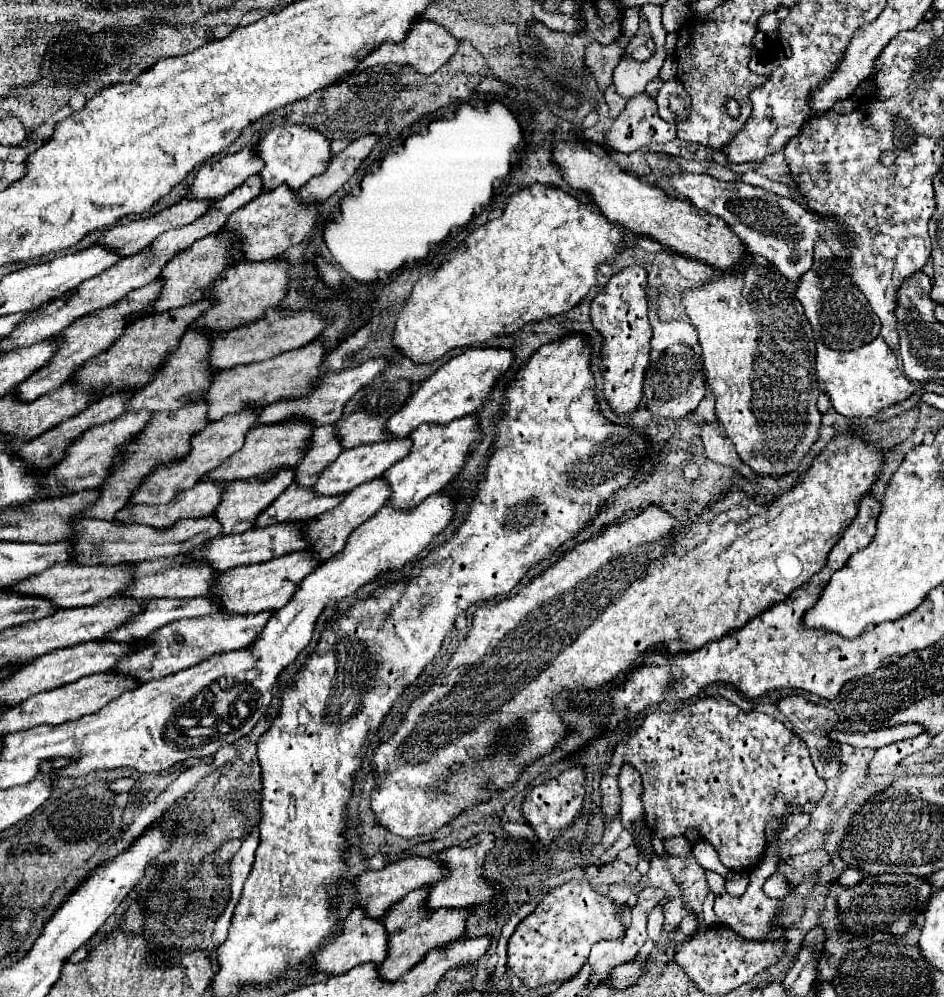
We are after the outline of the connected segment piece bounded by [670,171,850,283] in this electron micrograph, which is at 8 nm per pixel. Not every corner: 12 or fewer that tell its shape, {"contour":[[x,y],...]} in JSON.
{"contour":[[710,175],[670,185],[722,217],[788,281],[812,267],[812,247],[850,237],[788,197]]}

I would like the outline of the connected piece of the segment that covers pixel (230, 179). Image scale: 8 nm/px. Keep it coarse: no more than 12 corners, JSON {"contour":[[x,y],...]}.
{"contour":[[246,147],[204,163],[188,199],[218,201],[258,175]]}

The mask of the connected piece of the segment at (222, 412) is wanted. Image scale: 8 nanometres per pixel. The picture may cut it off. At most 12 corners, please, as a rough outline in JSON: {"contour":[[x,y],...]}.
{"contour":[[314,341],[214,373],[208,421],[310,389],[324,363]]}

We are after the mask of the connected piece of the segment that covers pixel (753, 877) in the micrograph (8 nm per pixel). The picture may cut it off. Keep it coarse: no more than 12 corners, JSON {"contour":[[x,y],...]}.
{"contour":[[772,843],[750,873],[744,897],[726,893],[725,877],[706,870],[719,923],[744,939],[762,939],[782,909],[766,897],[777,870]]}

